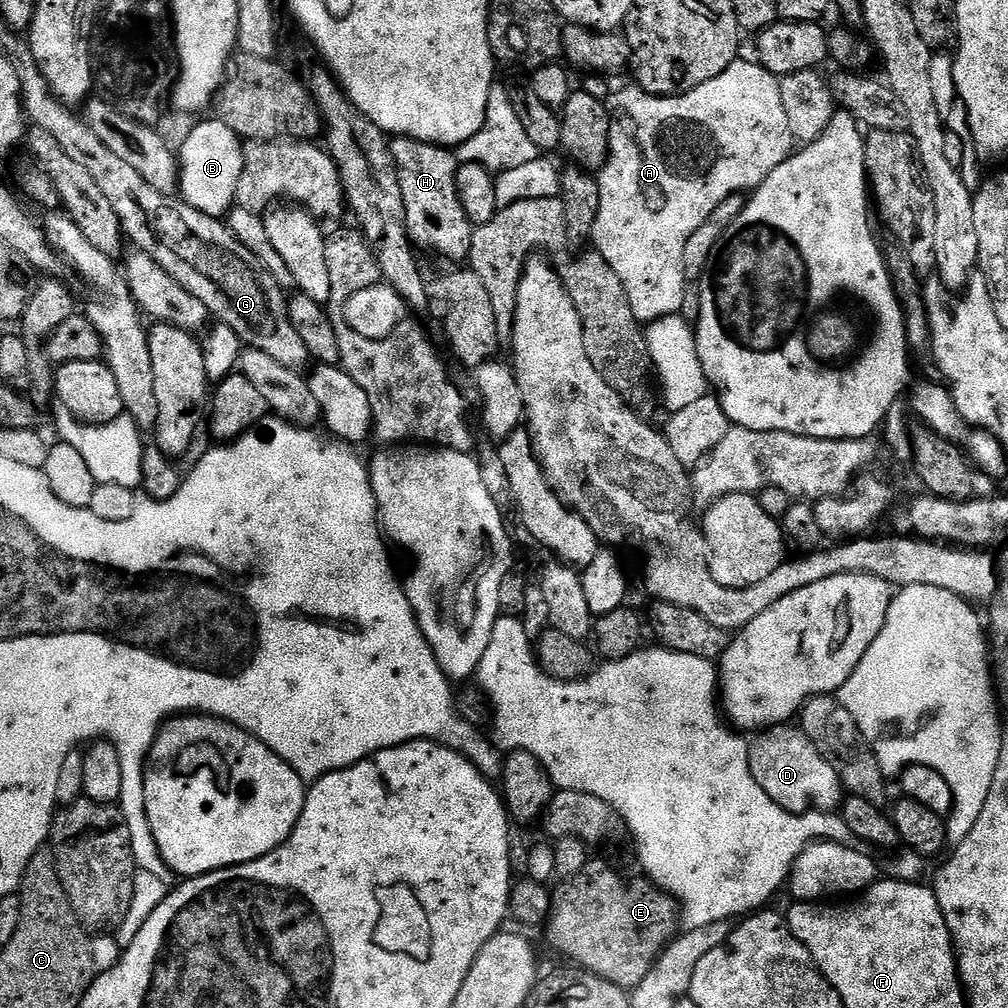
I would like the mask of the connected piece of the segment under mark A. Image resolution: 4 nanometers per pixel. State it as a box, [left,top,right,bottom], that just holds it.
[592,58,794,414]

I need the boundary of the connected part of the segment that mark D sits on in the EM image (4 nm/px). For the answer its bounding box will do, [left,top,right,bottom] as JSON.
[748,723,842,815]

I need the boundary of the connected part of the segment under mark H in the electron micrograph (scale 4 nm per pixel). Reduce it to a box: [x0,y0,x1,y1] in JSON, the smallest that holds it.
[391,136,474,261]

